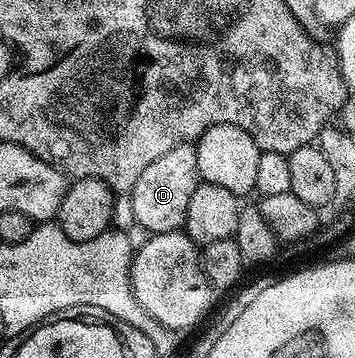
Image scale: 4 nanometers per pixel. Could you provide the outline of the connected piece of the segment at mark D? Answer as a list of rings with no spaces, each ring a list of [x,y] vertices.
[[[189,143],[177,145],[169,149],[169,153],[157,157],[157,161],[152,161],[141,177],[137,177],[137,185],[129,192],[131,215],[151,235],[178,231],[189,209],[189,197],[193,197],[193,189],[197,189],[200,182],[194,146]]]

